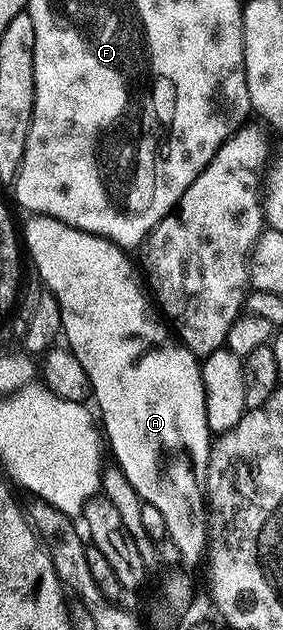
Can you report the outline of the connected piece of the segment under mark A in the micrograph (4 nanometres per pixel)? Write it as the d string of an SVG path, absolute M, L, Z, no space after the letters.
M31 214L28 217L28 222L21 226L21 242L25 247L25 254L32 258L35 261L35 266L39 269L39 278L45 284L46 289L50 290L51 294L54 295L57 300L57 304L59 305L59 311L61 312L61 324L63 325L62 337L67 338L66 345L69 347L72 354L77 356L77 360L81 360L81 368L85 368L85 376L89 376L89 380L91 381L91 393L93 395L93 402L96 402L99 405L99 410L103 413L103 422L101 418L101 430L105 435L105 442L111 445L111 452L109 448L109 454L112 454L114 465L119 467L121 472L125 472L125 480L129 480L129 484L133 484L133 488L137 492L137 496L142 498L144 503L148 506L153 506L155 508L160 509L161 514L165 516L165 522L167 524L167 538L169 542L172 542L175 545L175 550L179 553L179 558L183 562L199 562L202 563L205 558L205 549L207 542L207 504L205 501L205 483L207 481L207 465L209 464L209 456L211 455L211 444L213 441L213 435L211 433L211 429L209 428L209 420L205 416L205 384L203 383L203 367L201 365L200 359L196 358L193 352L189 352L189 348L184 346L182 342L179 341L178 337L169 329L168 323L164 321L162 317L157 313L156 307L153 305L152 299L149 297L148 291L145 289L144 279L141 277L140 271L137 269L136 263L135 266L133 263L127 259L128 251L124 249L124 247L118 246L116 242L111 242L107 238L102 238L101 236L97 236L96 234L90 234L89 232L85 232L84 230L78 230L77 228L73 228L69 224L65 224L61 220L57 220L53 216L49 216L48 214Z

